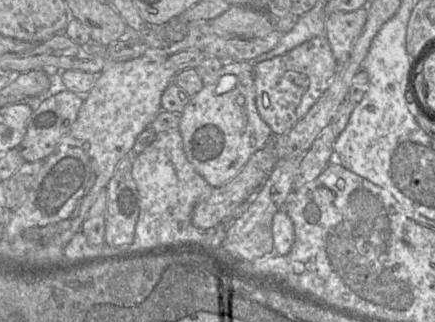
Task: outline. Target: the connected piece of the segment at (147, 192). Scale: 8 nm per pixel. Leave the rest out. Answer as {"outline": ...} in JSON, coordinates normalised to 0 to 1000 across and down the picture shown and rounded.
{"outline":[[[409,401],[359,416],[356,435],[320,481],[306,491],[303,550],[315,578],[322,640],[306,752],[294,764],[276,767],[253,767],[246,755],[218,764],[202,755],[189,717],[179,717],[145,776],[154,832],[211,807],[306,795],[336,783],[414,767],[453,764],[480,786],[483,776],[471,764],[471,752],[476,736],[474,720],[485,714],[485,708],[451,708],[439,689],[439,668],[446,643],[474,618],[492,584],[469,559],[430,497],[421,463],[418,425]]]}

